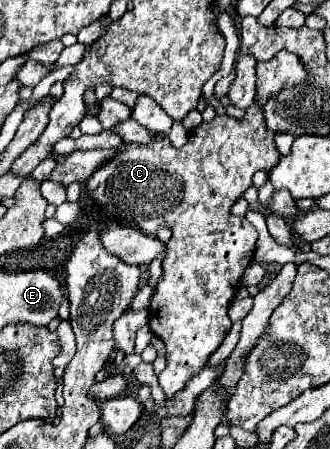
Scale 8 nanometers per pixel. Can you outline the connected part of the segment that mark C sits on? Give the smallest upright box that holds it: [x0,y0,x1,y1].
[85,52,311,398]

